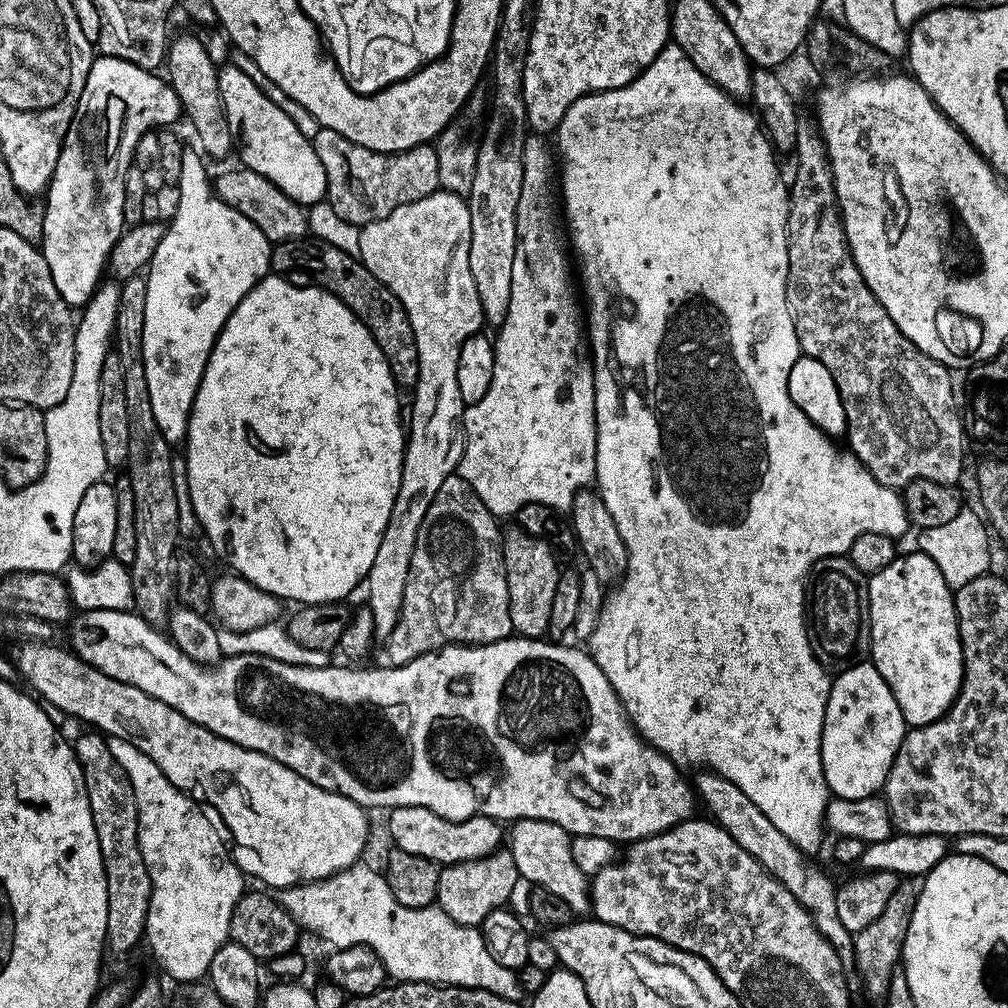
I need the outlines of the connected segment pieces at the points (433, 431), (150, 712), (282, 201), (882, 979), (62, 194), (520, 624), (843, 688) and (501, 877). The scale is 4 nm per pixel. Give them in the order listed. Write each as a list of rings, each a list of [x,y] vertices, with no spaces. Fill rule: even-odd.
[[[438,190],[426,198],[418,198],[418,202],[410,202],[406,206],[398,206],[398,210],[386,214],[386,218],[370,222],[359,229],[360,252],[358,251],[358,259],[360,263],[366,266],[366,270],[370,270],[370,274],[374,274],[374,278],[378,278],[378,282],[382,286],[386,286],[398,298],[398,302],[402,302],[402,306],[410,318],[410,326],[414,330],[414,338],[418,346],[418,378],[414,389],[416,397],[412,400],[412,425],[409,423],[406,428],[406,451],[404,453],[404,465],[402,466],[402,482],[398,486],[398,498],[394,502],[394,510],[390,514],[390,522],[382,534],[382,542],[378,546],[378,554],[374,554],[374,566],[370,566],[366,577],[366,588],[368,584],[366,604],[373,612],[374,626],[376,627],[375,635],[380,638],[387,638],[390,635],[400,617],[402,598],[406,594],[406,582],[412,575],[414,542],[418,542],[418,530],[420,529],[424,512],[428,508],[428,503],[432,501],[434,494],[438,494],[438,486],[442,486],[442,482],[446,482],[446,478],[453,475],[461,467],[464,458],[464,410],[466,406],[462,402],[462,394],[458,394],[458,350],[462,350],[462,342],[467,336],[471,336],[473,332],[477,331],[478,324],[476,324],[476,320],[478,322],[481,319],[481,310],[478,302],[478,291],[474,286],[473,275],[470,274],[471,230],[468,202],[463,195],[455,196],[452,192],[444,191]]]
[[[54,642],[21,644],[24,645],[14,655],[14,663],[22,680],[24,676],[25,682],[29,684],[27,687],[33,693],[40,692],[36,694],[45,705],[53,704],[58,711],[81,720],[84,726],[91,726],[105,737],[122,738],[122,742],[130,742],[135,748],[142,750],[142,754],[146,754],[146,758],[150,758],[154,766],[158,766],[158,770],[162,770],[162,774],[170,778],[179,792],[191,796],[215,817],[230,841],[232,861],[239,866],[245,877],[252,879],[253,876],[268,884],[264,886],[269,889],[294,888],[297,884],[333,876],[363,857],[360,855],[368,844],[369,813],[350,798],[322,790],[322,786],[314,786],[314,782],[294,774],[294,770],[282,766],[282,762],[261,752],[238,746],[206,730],[206,726],[198,726],[198,722],[190,722],[190,718],[178,714],[178,710],[166,706],[166,702],[150,698],[146,690],[138,690],[138,686],[130,686],[126,682],[118,682],[118,678],[102,674],[102,670],[90,666],[75,652],[58,648]]]
[[[243,166],[235,167],[222,173],[220,177],[215,177],[214,191],[219,200],[238,210],[238,214],[250,218],[250,222],[254,222],[254,226],[258,226],[258,230],[262,230],[264,237],[273,245],[287,240],[302,240],[309,235],[305,205],[282,194],[282,190],[278,190],[278,186],[270,182],[270,178]]]
[[[906,876],[894,890],[890,902],[886,902],[882,914],[866,926],[866,930],[855,933],[852,941],[852,964],[864,983],[864,988],[872,996],[887,997],[890,978],[898,971],[901,963],[900,955],[904,949],[906,930],[910,930],[910,917],[914,914],[914,906],[918,906],[918,894],[922,894],[922,880],[918,876]]]
[[[97,55],[90,66],[86,86],[82,86],[74,118],[70,122],[64,145],[58,154],[58,166],[54,166],[52,181],[46,189],[48,201],[43,201],[42,204],[44,211],[42,251],[46,258],[46,266],[50,266],[50,274],[54,278],[54,286],[58,286],[58,294],[62,294],[64,301],[73,310],[83,309],[100,287],[102,283],[100,275],[109,267],[109,256],[121,233],[125,231],[123,178],[127,169],[133,167],[135,144],[145,132],[151,131],[153,126],[158,128],[172,126],[172,123],[182,116],[183,104],[177,92],[163,77],[158,78],[156,75],[158,74],[132,62],[126,62],[125,59]],[[152,101],[156,125],[151,122],[152,108],[149,104]]]
[[[505,535],[502,540],[510,622],[515,635],[526,636],[529,640],[538,640],[547,633],[550,626],[554,590],[558,587],[562,568],[561,565],[556,565],[558,556],[548,541],[538,540],[535,536],[515,535]]]
[[[861,662],[845,668],[833,679],[822,730],[820,757],[829,793],[841,800],[877,795],[890,774],[905,731],[902,710],[873,664]]]
[[[497,850],[489,856],[461,864],[449,864],[440,870],[436,891],[438,907],[450,918],[454,918],[454,922],[479,926],[486,914],[490,914],[490,910],[503,908],[508,904],[510,890],[514,890],[514,882],[520,879],[518,866],[514,866],[514,858],[508,850]]]

